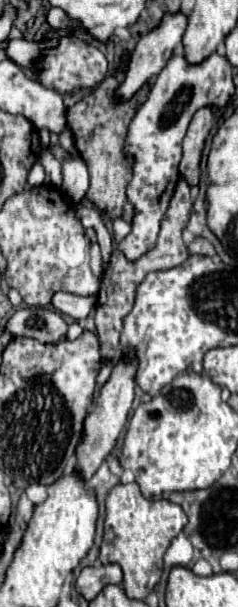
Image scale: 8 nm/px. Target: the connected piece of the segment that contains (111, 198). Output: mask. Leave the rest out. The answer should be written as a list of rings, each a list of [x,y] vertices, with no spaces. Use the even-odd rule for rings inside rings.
[[[116,77],[104,79],[104,83],[100,83],[88,97],[84,97],[82,101],[78,101],[74,107],[68,109],[66,121],[76,139],[76,151],[80,153],[82,161],[90,171],[90,189],[86,193],[86,199],[92,201],[100,211],[104,211],[110,221],[118,217],[124,217],[124,221],[130,221],[132,207],[126,199],[126,187],[132,179],[132,169],[130,169],[132,161],[122,153],[122,145],[136,109],[146,99],[148,85],[142,91],[138,91],[130,101],[124,101],[124,103],[114,101],[116,87],[118,87]]]

